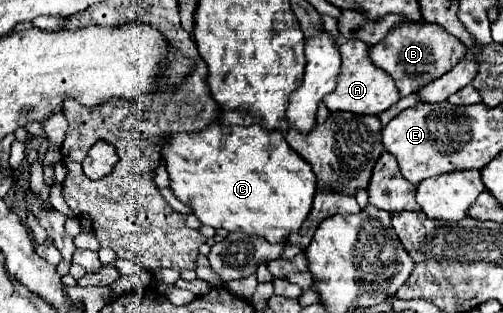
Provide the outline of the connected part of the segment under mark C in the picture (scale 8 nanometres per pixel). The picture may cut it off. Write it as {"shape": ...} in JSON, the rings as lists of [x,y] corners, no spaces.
{"shape":[[[211,124],[195,134],[173,134],[163,146],[163,160],[171,174],[173,194],[191,206],[203,224],[211,228],[225,228],[227,232],[261,236],[271,244],[287,244],[289,236],[299,232],[317,190],[315,172],[311,172],[307,160],[299,158],[299,154],[287,146],[283,132],[265,132],[261,126]]]}

